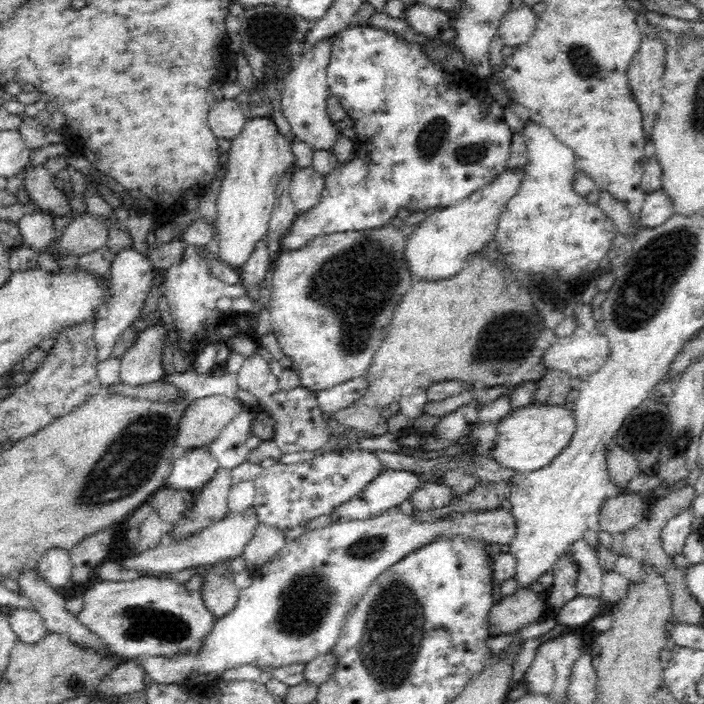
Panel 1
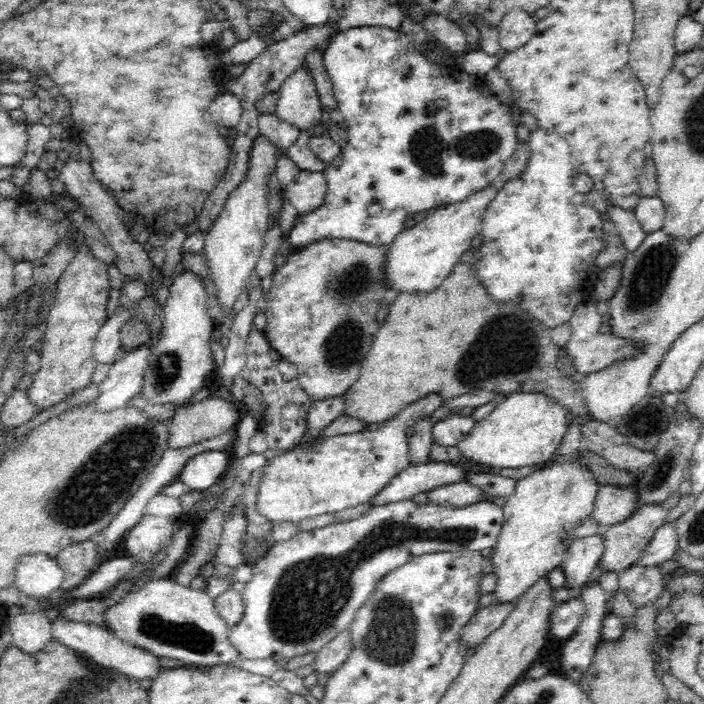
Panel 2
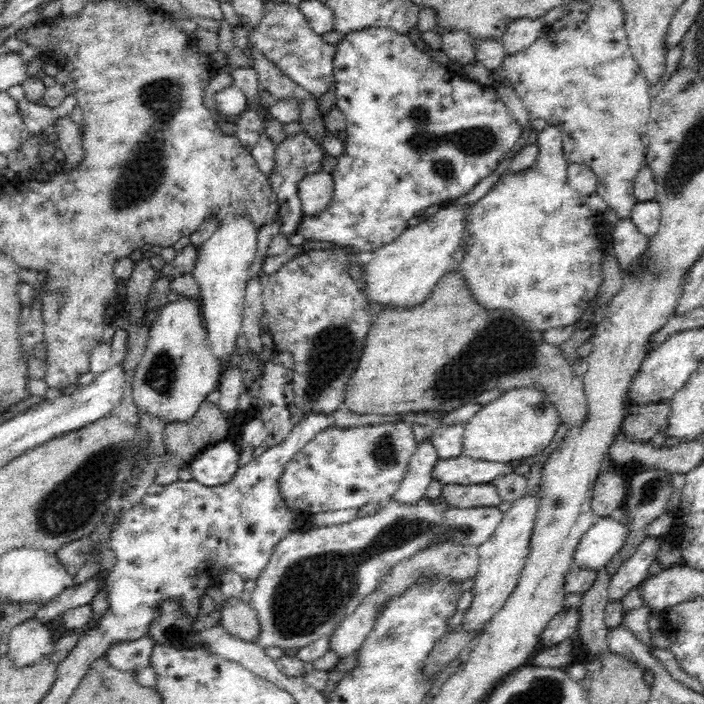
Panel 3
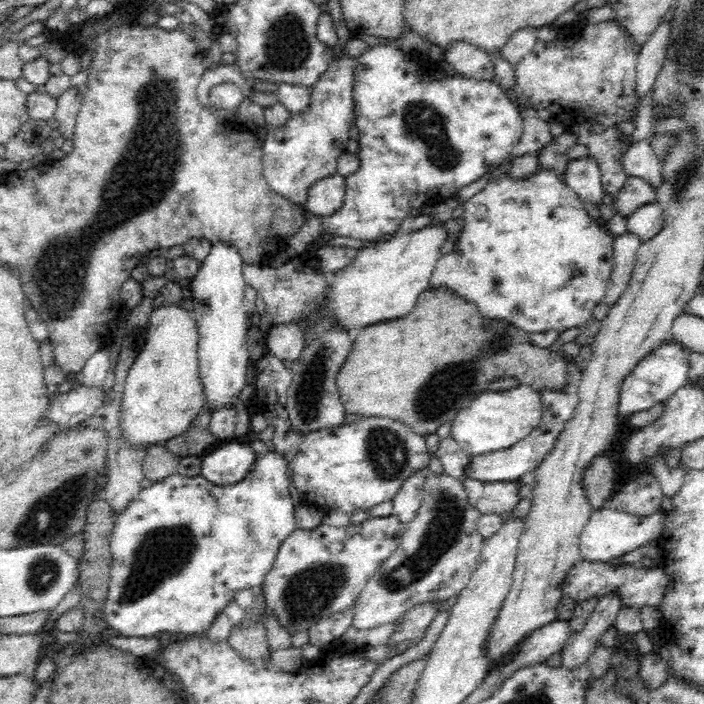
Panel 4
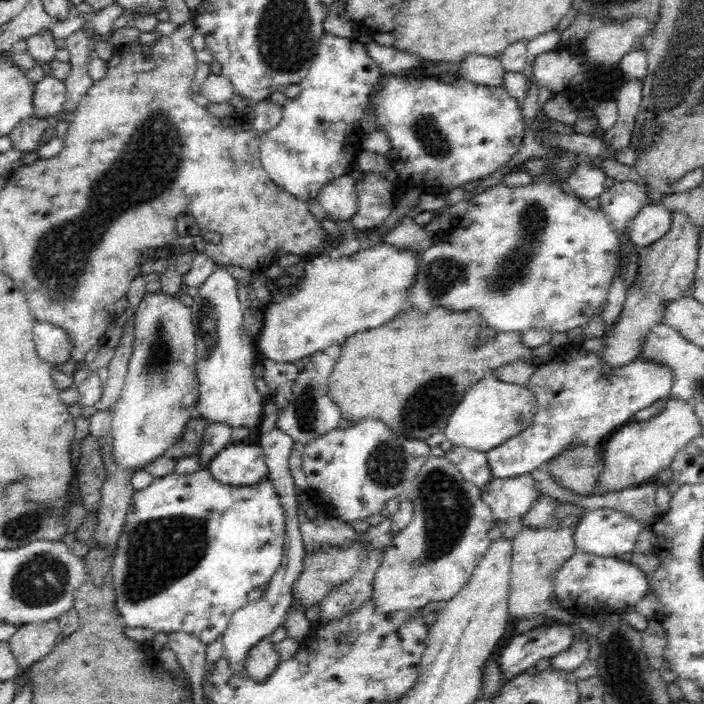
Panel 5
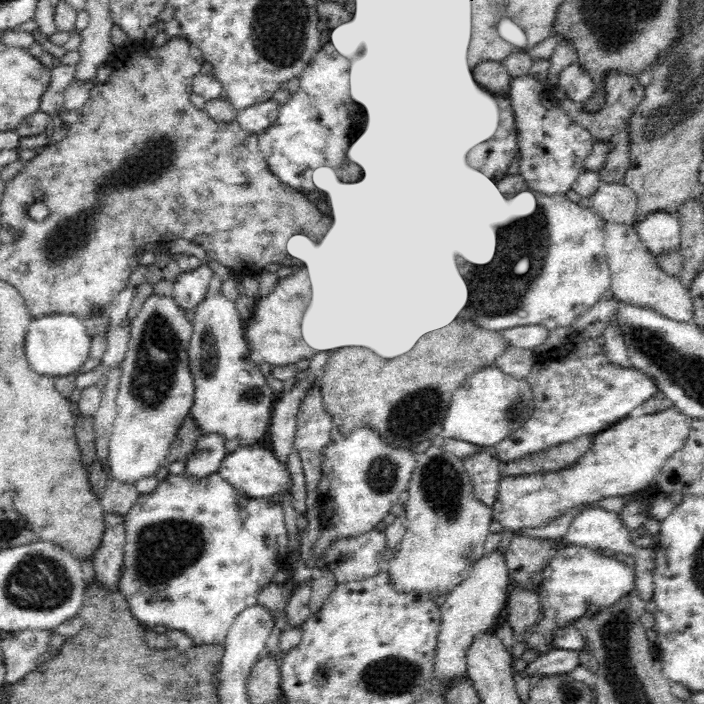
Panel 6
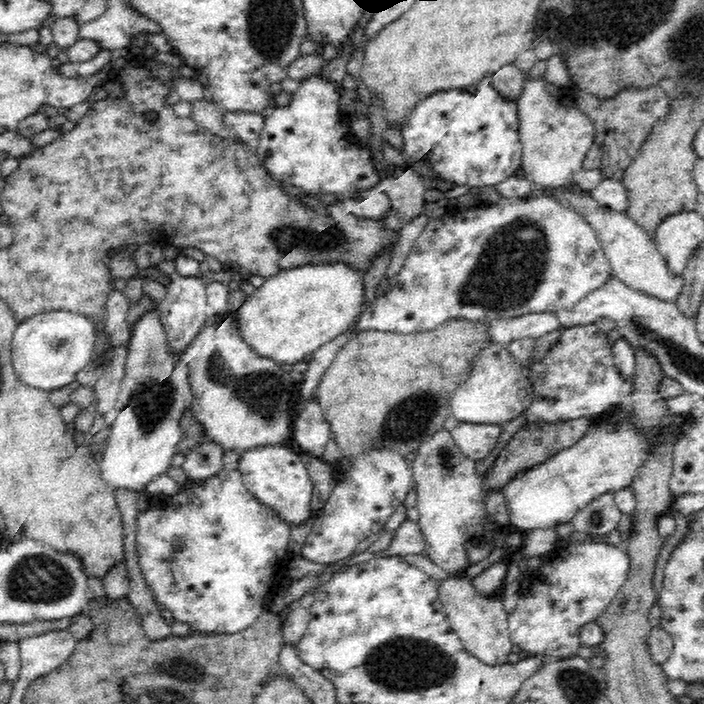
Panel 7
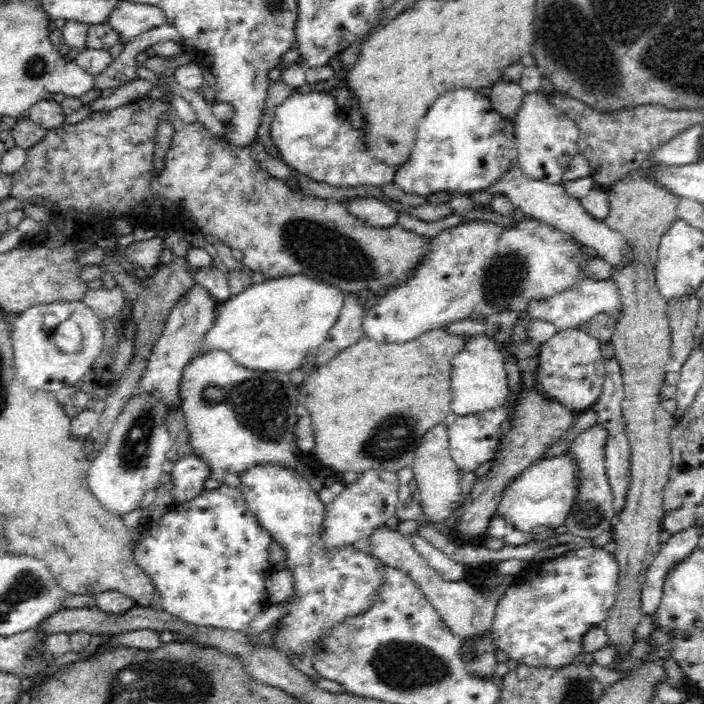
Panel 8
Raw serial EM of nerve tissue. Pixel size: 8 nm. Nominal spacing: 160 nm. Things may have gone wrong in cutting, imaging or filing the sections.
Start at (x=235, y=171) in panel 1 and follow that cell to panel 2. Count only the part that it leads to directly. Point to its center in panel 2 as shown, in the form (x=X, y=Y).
(x=233, y=247)

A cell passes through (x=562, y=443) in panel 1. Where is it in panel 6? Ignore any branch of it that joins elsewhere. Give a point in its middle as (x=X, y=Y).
(x=487, y=407)

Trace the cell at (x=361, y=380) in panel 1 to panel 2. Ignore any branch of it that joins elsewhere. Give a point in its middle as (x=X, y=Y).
(x=322, y=413)

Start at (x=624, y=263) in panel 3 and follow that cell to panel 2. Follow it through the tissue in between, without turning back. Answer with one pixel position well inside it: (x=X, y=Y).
(x=632, y=235)

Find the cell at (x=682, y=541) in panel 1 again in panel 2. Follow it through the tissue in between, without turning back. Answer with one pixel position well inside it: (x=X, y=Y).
(x=664, y=546)

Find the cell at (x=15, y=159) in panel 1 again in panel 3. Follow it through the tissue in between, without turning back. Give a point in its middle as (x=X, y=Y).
(x=7, y=130)

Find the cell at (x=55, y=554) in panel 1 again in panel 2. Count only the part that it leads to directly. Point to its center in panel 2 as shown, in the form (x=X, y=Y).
(x=38, y=576)

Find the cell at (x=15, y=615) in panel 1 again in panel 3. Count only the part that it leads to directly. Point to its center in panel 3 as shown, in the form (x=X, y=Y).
(x=31, y=641)

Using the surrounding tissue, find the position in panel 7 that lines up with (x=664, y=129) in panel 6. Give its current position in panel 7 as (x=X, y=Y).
(x=670, y=123)

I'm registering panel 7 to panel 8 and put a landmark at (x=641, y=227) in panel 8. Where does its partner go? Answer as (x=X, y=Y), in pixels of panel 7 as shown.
(x=647, y=221)

